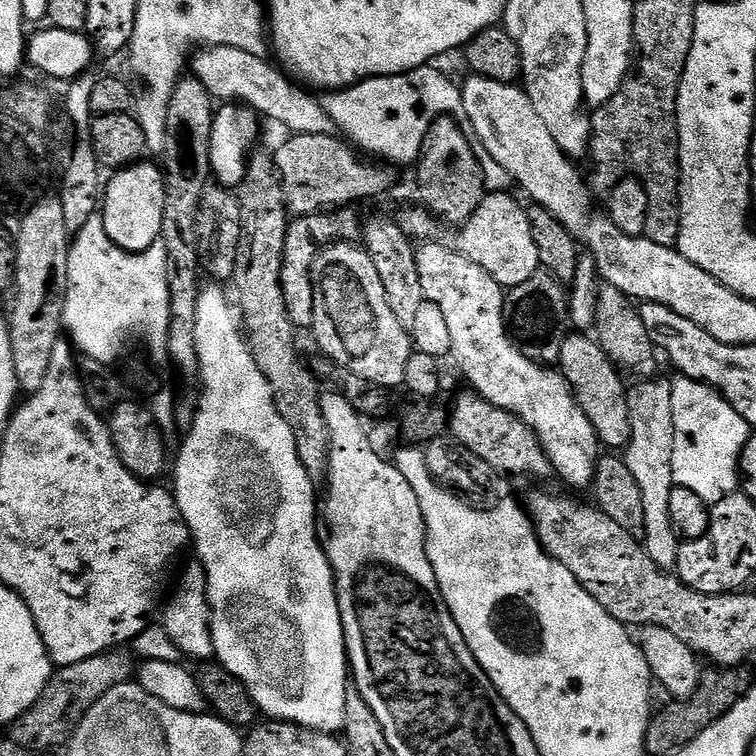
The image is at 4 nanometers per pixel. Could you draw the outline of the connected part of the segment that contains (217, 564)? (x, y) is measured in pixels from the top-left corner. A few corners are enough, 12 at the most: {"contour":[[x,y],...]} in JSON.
{"contour":[[201,287],[176,504],[215,659],[345,727],[318,496],[223,287]]}

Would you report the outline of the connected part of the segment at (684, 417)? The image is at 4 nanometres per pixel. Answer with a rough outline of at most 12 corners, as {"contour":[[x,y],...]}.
{"contour":[[676,374],[672,479],[709,506],[737,491],[750,429]]}

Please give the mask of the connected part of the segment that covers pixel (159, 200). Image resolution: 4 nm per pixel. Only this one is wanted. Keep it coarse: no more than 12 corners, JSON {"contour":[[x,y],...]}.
{"contour":[[137,162],[104,191],[106,232],[145,252],[164,231],[166,176]]}

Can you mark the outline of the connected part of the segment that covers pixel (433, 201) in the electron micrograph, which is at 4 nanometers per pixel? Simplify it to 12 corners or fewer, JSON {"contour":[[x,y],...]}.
{"contour":[[451,115],[426,134],[415,169],[423,207],[467,224],[484,164]]}

